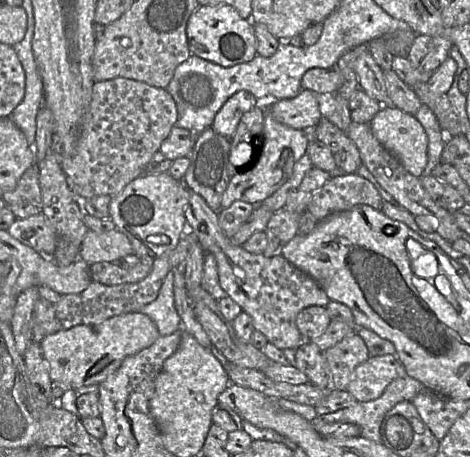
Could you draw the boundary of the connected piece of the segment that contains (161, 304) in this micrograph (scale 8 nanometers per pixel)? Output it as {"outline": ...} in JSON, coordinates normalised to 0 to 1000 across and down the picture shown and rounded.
{"outline":[[[362,591],[345,619],[334,652],[296,678],[330,707],[340,735],[364,733],[387,718],[387,702],[370,667],[368,617],[370,602]]]}

